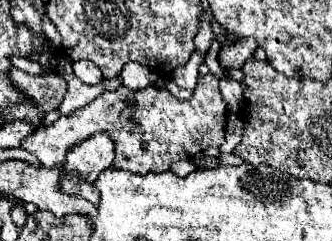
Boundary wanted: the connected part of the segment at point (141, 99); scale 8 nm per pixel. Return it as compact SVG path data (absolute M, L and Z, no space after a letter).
M209 73L199 75L189 101L179 101L167 89L157 85L141 91L131 91L121 85L115 91L99 95L75 113L61 115L51 125L39 125L21 141L21 147L35 155L43 165L55 165L65 161L69 147L81 143L97 131L107 131L115 141L113 167L141 175L163 173L179 159L189 159L205 147L219 147L225 141L225 121L225 101L221 101L219 79Z

